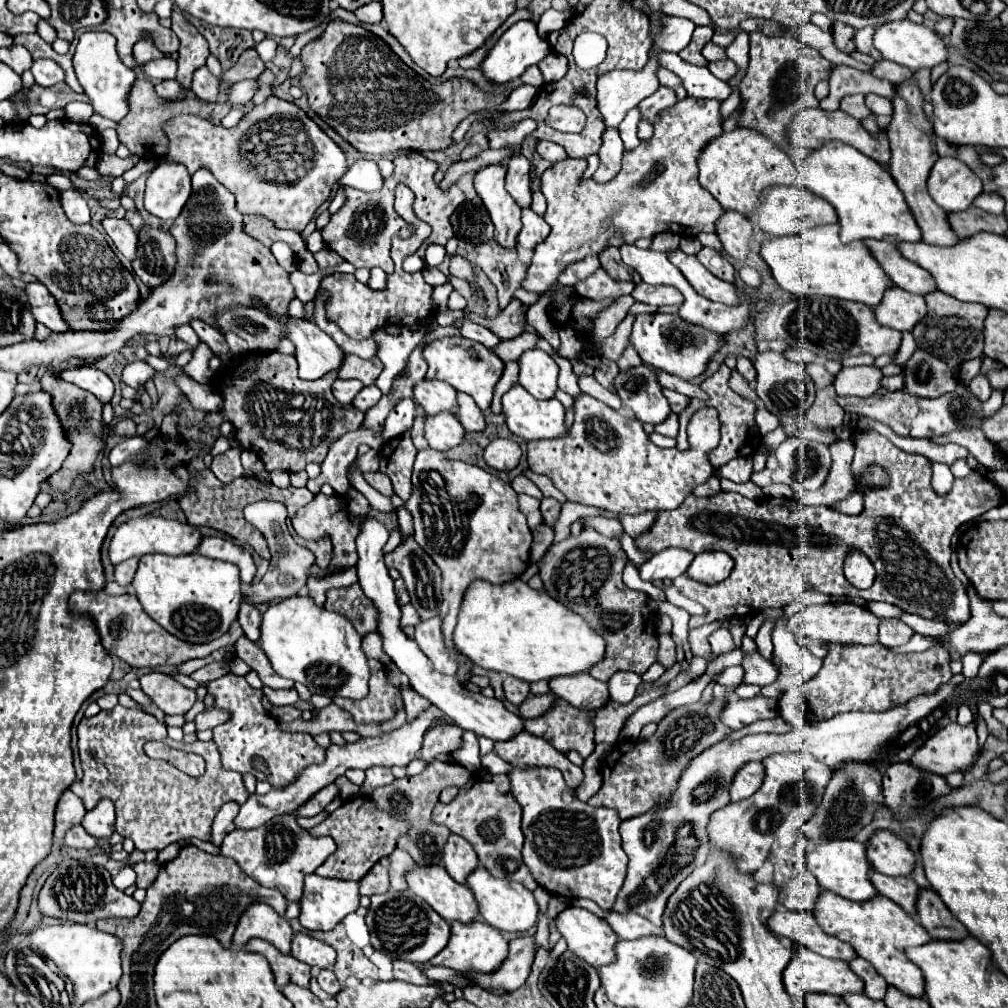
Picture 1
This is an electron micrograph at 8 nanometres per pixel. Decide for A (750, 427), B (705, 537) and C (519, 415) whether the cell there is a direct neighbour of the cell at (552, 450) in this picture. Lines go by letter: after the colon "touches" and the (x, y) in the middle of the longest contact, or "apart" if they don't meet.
A: touches (720, 432)
B: touches (676, 506)
C: touches (549, 438)

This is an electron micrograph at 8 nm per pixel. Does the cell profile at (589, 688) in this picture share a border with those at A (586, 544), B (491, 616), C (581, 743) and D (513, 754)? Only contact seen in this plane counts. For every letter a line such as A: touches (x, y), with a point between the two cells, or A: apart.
A: touches (596, 678)
B: touches (568, 674)
C: touches (573, 705)
D: apart

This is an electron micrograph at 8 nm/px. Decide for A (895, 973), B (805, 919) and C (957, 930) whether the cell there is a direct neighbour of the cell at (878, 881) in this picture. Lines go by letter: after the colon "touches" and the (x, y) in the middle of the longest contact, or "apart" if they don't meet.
A: touches (896, 903)
B: apart
C: touches (915, 901)

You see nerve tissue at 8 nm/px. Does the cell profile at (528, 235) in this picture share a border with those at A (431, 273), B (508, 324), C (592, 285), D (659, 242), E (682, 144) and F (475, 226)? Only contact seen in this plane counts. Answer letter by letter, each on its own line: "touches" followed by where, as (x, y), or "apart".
A: apart
B: apart
C: apart
D: apart
E: touches (548, 232)
F: apart

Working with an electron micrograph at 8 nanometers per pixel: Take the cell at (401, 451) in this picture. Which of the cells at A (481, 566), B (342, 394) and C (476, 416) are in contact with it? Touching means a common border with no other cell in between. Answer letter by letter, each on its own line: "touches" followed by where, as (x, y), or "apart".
A: touches (411, 476)
B: apart
C: apart

